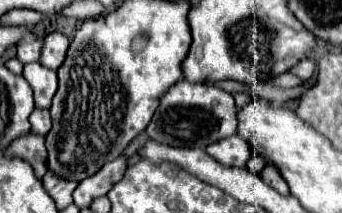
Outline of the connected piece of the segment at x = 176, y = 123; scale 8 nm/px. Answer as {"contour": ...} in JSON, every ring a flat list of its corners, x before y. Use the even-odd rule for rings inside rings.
{"contour":[[185,79,177,81,163,97,161,103,147,125,145,133,165,145,173,147,199,147,207,149,209,145,231,137,237,133,237,107,231,93,205,83,189,83]]}

